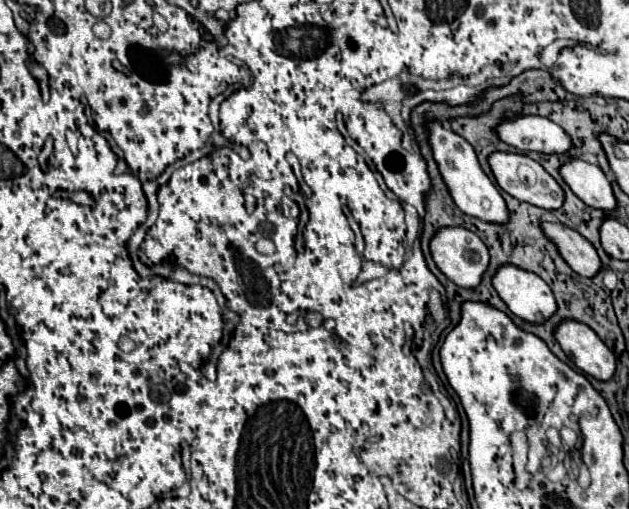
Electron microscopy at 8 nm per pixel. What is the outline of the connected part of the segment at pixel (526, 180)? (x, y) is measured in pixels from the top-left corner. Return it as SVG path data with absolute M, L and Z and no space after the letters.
M497 151L497 153L493 153L489 157L489 165L491 165L491 171L493 171L499 187L503 191L507 191L509 195L513 195L515 199L525 201L525 203L531 203L531 205L541 207L541 209L547 209L547 211L555 211L555 209L561 209L563 207L565 193L563 193L561 185L537 161L533 161L531 157L519 155L519 153L503 153L503 151Z

